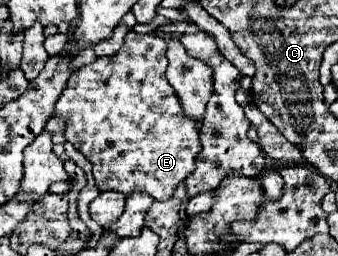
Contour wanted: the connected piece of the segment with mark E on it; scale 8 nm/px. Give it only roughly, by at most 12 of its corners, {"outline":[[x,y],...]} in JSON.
{"outline":[[130,32],[56,102],[100,192],[168,200],[198,124]]}

